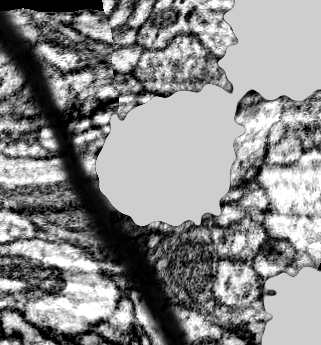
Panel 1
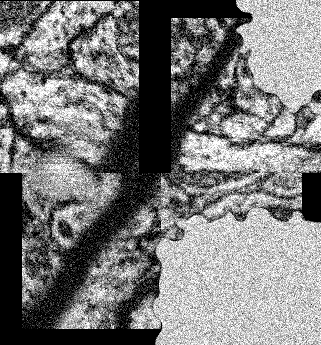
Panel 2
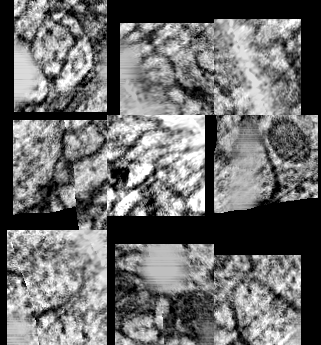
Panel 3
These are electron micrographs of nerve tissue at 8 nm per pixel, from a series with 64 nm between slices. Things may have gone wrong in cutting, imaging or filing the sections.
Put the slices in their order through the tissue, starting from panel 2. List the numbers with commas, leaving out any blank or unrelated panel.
2, 1, 3

